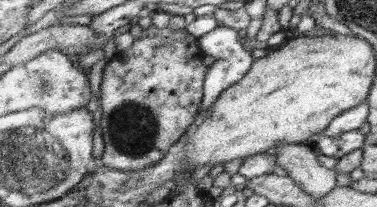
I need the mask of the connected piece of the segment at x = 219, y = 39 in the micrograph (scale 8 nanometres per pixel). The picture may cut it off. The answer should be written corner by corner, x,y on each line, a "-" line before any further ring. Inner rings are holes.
217,26
217,28
199,39
200,48
204,55
215,58
214,67
209,68
207,76
204,78
204,100
200,106
201,111
215,104
220,95
229,89
229,86
236,85
252,69
255,59
249,49
241,45
239,37
240,33
233,30
232,27

